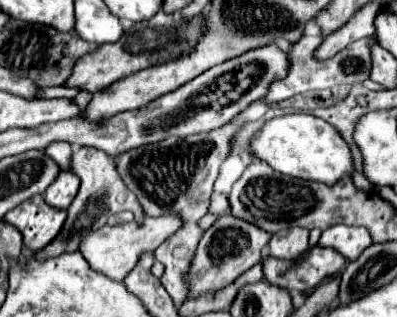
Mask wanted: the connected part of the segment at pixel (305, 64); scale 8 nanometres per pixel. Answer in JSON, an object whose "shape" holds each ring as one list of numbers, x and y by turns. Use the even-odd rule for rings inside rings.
{"shape":[[302,36,300,42,294,44,292,52,290,52,290,74,284,78,284,82,274,82,274,86,270,86,270,94,264,98,264,104,280,102,280,100,286,100,294,94,302,94,308,90,324,90,324,88,330,88,336,84,364,82,370,74,370,44,374,44,374,42,376,40,358,40,330,60,318,60,318,58,314,58,314,50,320,46,320,36,316,36,316,38]]}

